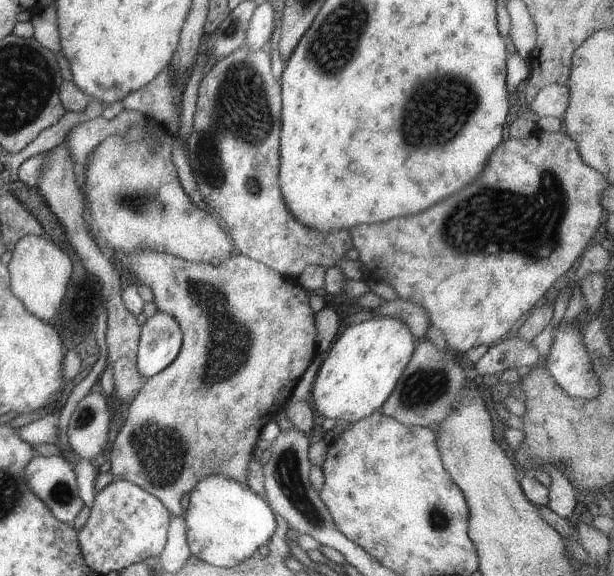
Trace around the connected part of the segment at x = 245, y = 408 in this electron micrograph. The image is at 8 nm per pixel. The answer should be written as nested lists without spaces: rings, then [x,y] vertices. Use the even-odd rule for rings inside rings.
[[[141,249],[129,253],[123,258],[123,261],[141,283],[151,288],[154,294],[154,303],[158,310],[171,315],[179,323],[183,331],[183,338],[182,347],[177,358],[166,369],[145,379],[137,396],[130,402],[129,415],[117,434],[113,450],[111,450],[111,458],[109,458],[111,462],[110,471],[115,478],[139,485],[148,493],[156,496],[170,510],[172,516],[177,517],[183,514],[183,508],[181,507],[183,494],[190,493],[191,489],[195,488],[195,485],[201,479],[211,475],[225,475],[228,479],[236,480],[248,486],[247,468],[249,461],[253,458],[253,451],[257,440],[259,440],[261,428],[283,410],[290,400],[298,380],[317,355],[315,314],[309,305],[309,294],[296,279],[284,277],[261,261],[256,261],[243,254],[233,254],[215,266],[211,263],[186,261],[178,256],[151,249]]]

